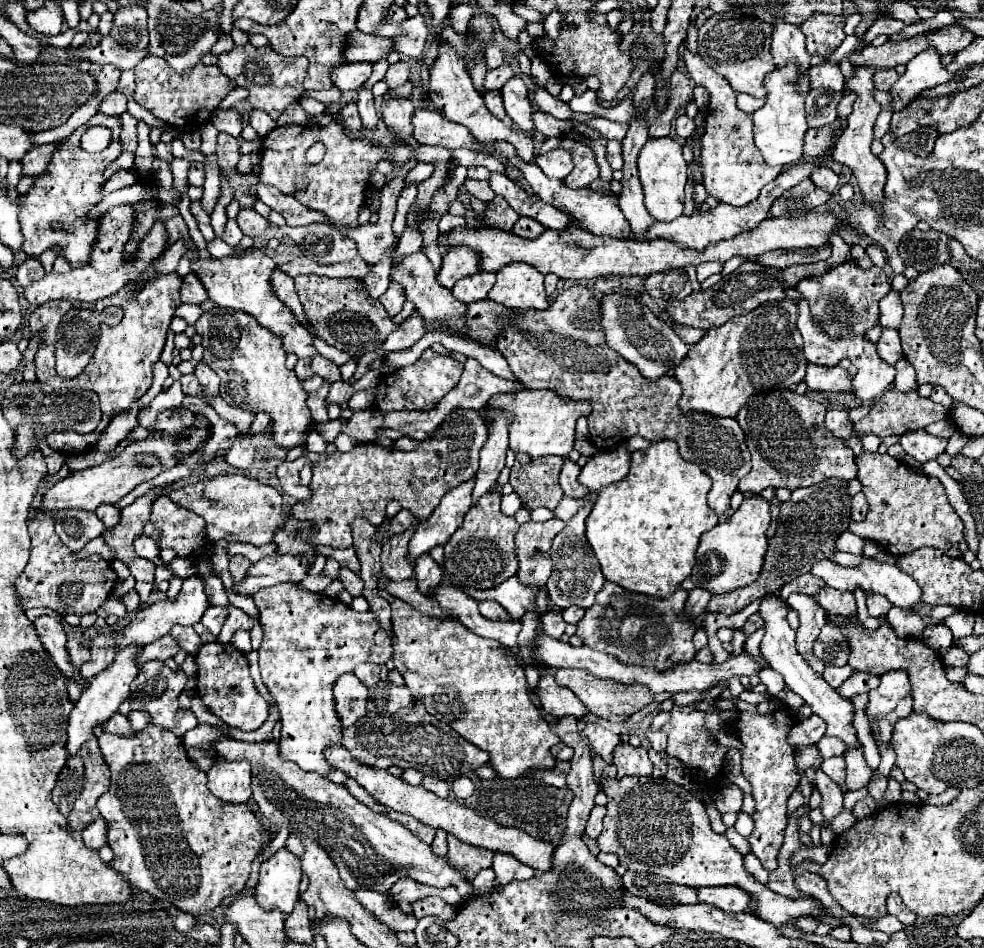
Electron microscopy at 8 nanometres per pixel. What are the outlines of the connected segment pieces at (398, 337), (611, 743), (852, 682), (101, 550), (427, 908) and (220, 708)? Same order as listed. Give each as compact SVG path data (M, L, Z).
M417 310L411 312L411 316L397 326L395 332L391 332L391 336L387 336L385 344L383 344L383 352L399 352L405 348L411 348L419 338L423 338L425 328L423 328L423 318L417 314Z
M587 724L585 730L583 730L583 734L585 734L587 742L591 744L593 752L595 752L597 756L601 756L607 764L611 764L611 760L613 760L613 750L615 750L615 746L621 742L621 738L619 738L617 734L613 734L613 732L609 732L609 730L601 728L599 724Z
M855 672L849 680L843 682L843 686L839 688L839 694L843 698L853 698L855 694L861 694L861 692L869 692L873 688L879 686L879 676L873 676L873 674L865 674L865 672Z
M99 536L99 538L95 538L95 540L91 540L85 548L83 548L83 556L89 556L89 554L101 554L107 562L113 562L115 560L115 552L105 544L105 538L103 536Z
M427 896L423 900L417 900L415 904L411 904L411 910L417 920L423 916L437 916L441 920L451 920L451 916L455 916L455 912L457 912L455 906L449 906L441 898L435 898L435 896Z
M213 642L213 644L203 644L195 660L199 664L197 696L205 702L205 706L231 728L239 728L245 732L261 728L263 722L267 720L267 702L253 686L247 656L241 654L231 644L225 646L225 644Z

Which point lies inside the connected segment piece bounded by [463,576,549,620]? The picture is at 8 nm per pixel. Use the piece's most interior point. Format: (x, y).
(514, 597)

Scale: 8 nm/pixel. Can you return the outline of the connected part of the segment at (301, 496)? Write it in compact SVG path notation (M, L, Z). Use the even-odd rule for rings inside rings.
M301 456L301 458L293 460L293 462L281 460L281 464L277 468L277 478L279 478L281 486L283 486L283 492L289 494L289 496L293 496L295 500L307 500L307 498L311 498L311 488L303 486L299 482L299 470L305 464L309 464L309 458Z

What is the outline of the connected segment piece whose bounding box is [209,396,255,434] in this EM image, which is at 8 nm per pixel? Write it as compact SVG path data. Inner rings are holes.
M215 396L215 400L209 400L209 406L213 406L215 412L217 412L221 418L233 422L233 424L237 426L237 432L241 432L241 434L249 434L249 432L251 432L251 424L253 424L253 420L255 420L255 414L251 414L251 412L247 412L247 410L241 410L241 408L233 408L233 406L229 406L229 404L227 404L223 398L219 398L219 396Z

